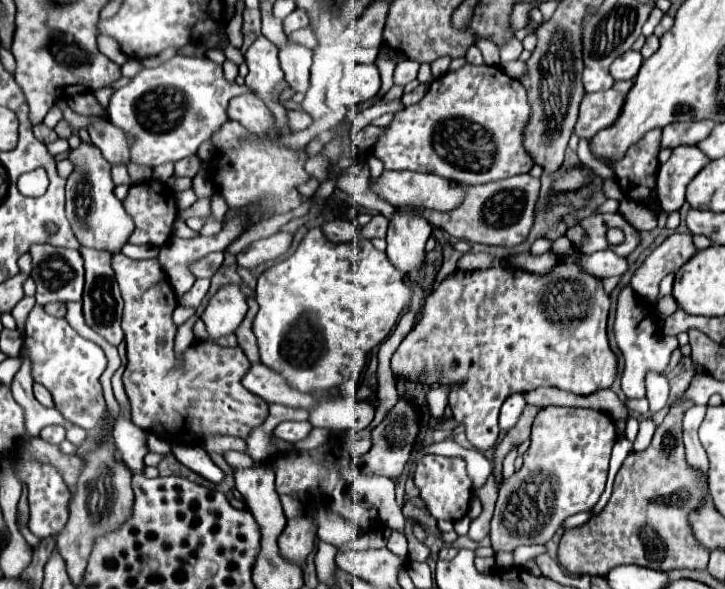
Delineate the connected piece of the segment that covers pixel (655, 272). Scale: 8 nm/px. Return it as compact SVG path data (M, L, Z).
M674 232L668 236L660 246L652 250L652 254L644 260L644 264L634 272L632 276L632 288L638 292L648 302L658 300L658 290L660 290L660 280L676 272L686 260L696 252L692 244L690 234L678 234Z

